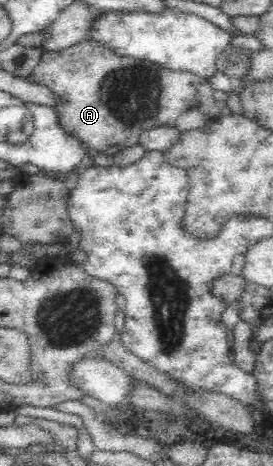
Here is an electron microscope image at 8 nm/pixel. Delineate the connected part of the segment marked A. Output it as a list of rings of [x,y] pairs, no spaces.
[[[90,38],[63,51],[44,52],[39,65],[26,78],[67,98],[67,104],[53,107],[60,114],[61,126],[72,131],[86,147],[109,156],[137,145],[139,134],[146,129],[173,126],[181,113],[196,107],[197,91],[202,82],[192,71],[175,71],[147,59],[119,55],[107,42]]]

